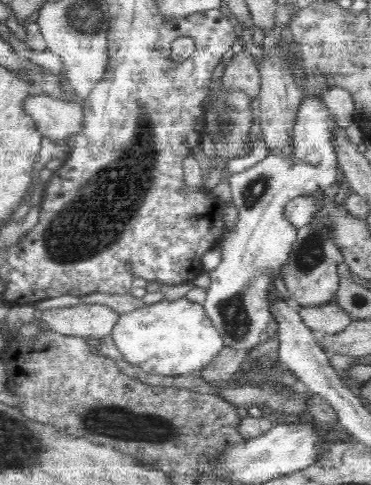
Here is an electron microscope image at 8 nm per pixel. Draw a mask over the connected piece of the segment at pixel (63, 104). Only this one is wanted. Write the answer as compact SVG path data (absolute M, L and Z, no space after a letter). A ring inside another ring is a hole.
M34 95L25 99L24 110L34 120L38 132L54 142L61 143L70 135L80 134L86 125L82 102L72 95Z

